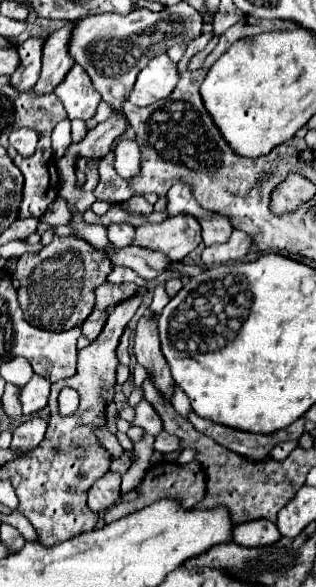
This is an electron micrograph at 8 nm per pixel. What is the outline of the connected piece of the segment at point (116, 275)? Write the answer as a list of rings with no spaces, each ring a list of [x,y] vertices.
[[[115,266],[107,280],[111,284],[123,284],[123,282],[135,282],[137,286],[145,286],[147,284],[147,280],[143,280],[141,276],[135,276],[135,272],[131,272],[129,268],[121,268],[121,266]]]

